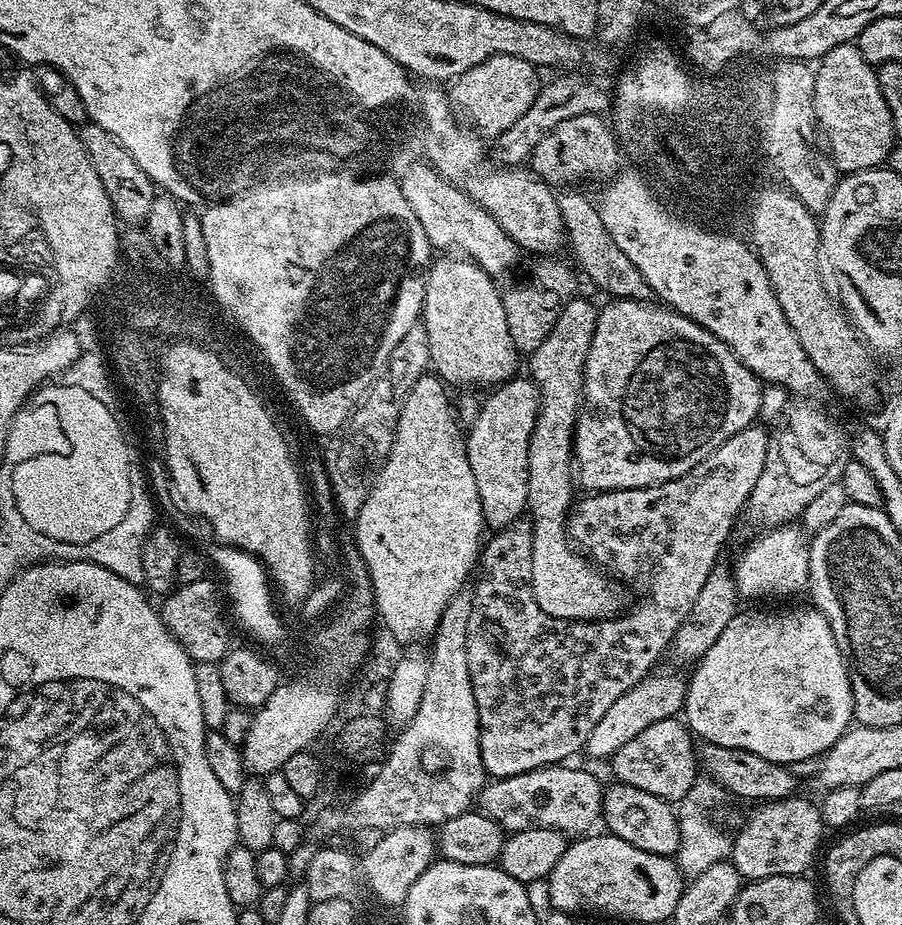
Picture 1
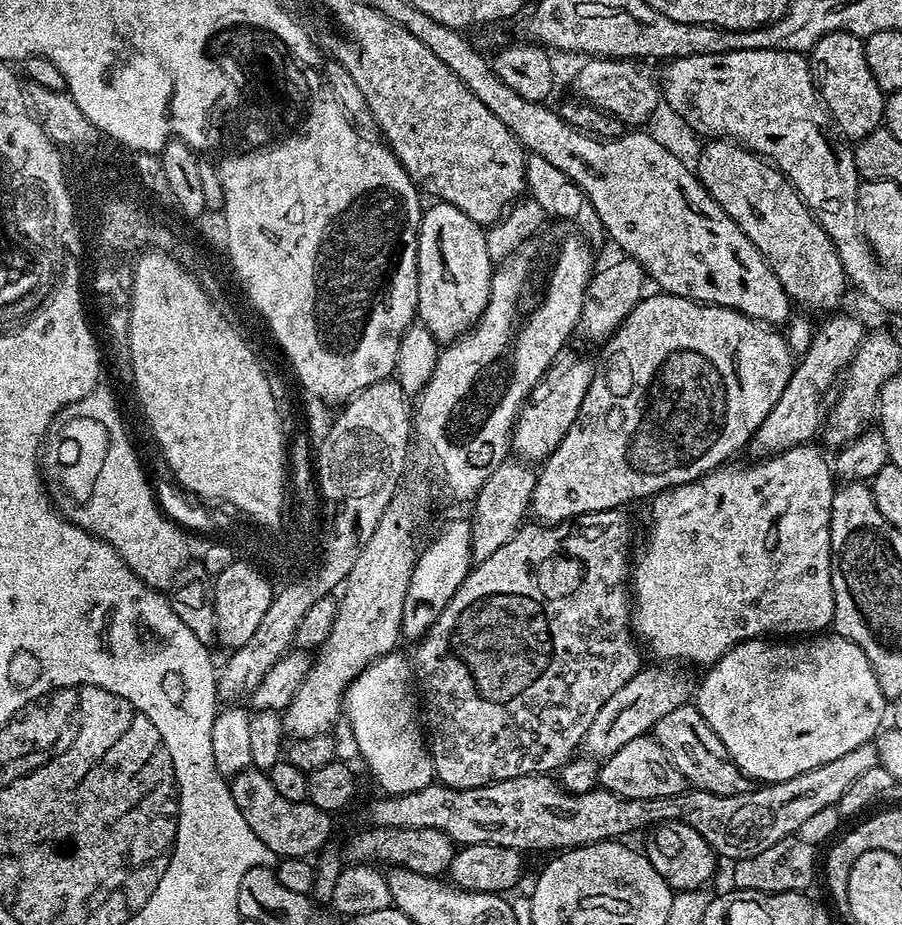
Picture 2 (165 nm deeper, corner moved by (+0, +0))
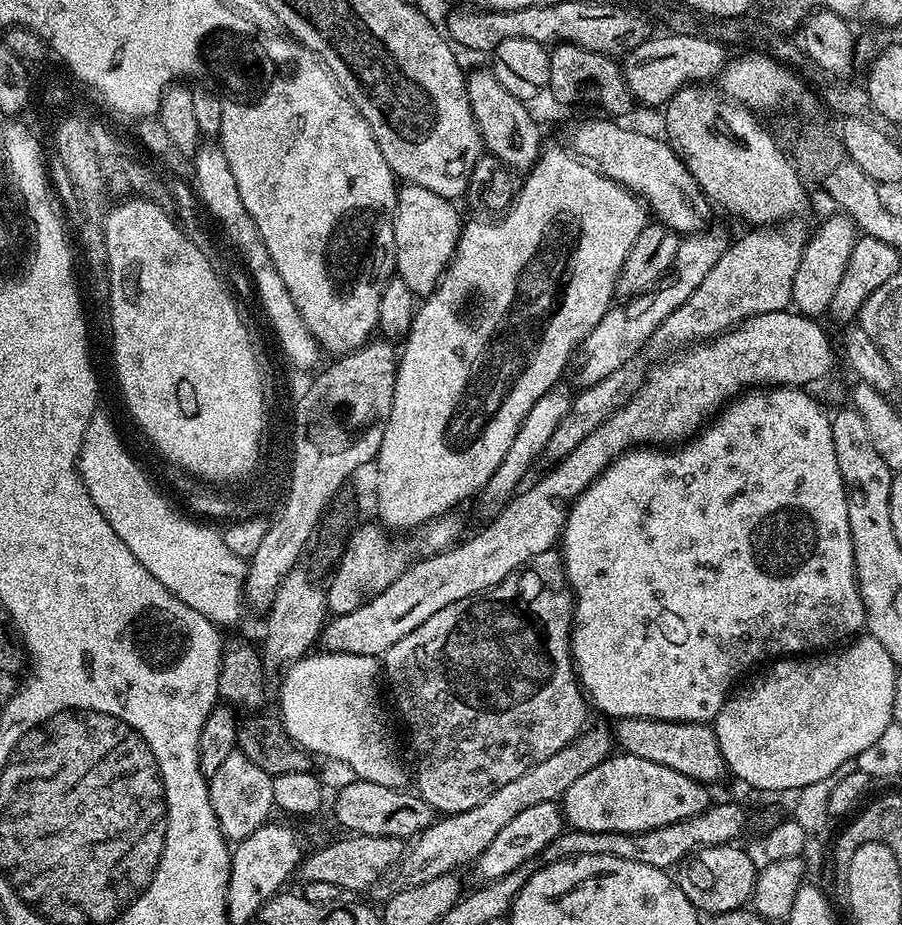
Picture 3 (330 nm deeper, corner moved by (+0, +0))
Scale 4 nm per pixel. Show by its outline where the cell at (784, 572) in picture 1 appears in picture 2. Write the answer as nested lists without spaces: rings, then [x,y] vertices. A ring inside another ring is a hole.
[[[811,443],[798,444],[787,448],[785,452],[775,453],[767,458],[757,459],[757,464],[748,464],[745,468],[721,466],[713,472],[707,472],[699,480],[680,484],[676,488],[667,488],[651,497],[652,525],[648,528],[648,538],[644,544],[644,554],[631,569],[630,596],[634,601],[632,627],[641,641],[652,640],[652,652],[657,661],[672,662],[675,656],[689,656],[696,664],[711,666],[722,654],[730,651],[741,640],[761,638],[800,638],[803,632],[820,634],[832,623],[834,614],[834,590],[832,589],[832,543],[830,542],[830,510],[834,491],[834,472],[824,461],[824,456]]]

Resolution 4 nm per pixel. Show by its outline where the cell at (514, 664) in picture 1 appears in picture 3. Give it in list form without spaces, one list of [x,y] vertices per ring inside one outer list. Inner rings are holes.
[[[559,551],[543,552],[538,554],[524,567],[519,568],[517,572],[512,572],[503,580],[498,582],[487,592],[479,592],[476,596],[470,598],[462,598],[458,602],[454,602],[450,606],[446,606],[446,610],[438,610],[438,614],[434,614],[430,618],[426,618],[426,622],[422,622],[422,626],[418,626],[418,630],[410,630],[410,634],[406,634],[406,638],[398,638],[398,642],[394,642],[394,646],[390,646],[382,655],[382,672],[392,683],[392,696],[396,699],[396,704],[400,707],[400,712],[404,715],[404,724],[408,727],[408,740],[412,743],[412,752],[416,755],[416,785],[415,791],[424,799],[427,804],[437,813],[451,814],[453,812],[465,812],[474,806],[478,806],[478,802],[486,802],[486,798],[490,798],[490,794],[494,794],[494,790],[498,790],[498,786],[506,786],[506,782],[511,782],[513,778],[519,778],[521,774],[526,774],[526,770],[530,770],[538,762],[546,762],[546,758],[550,758],[550,754],[558,754],[558,750],[562,750],[567,744],[572,743],[581,732],[584,731],[589,723],[588,712],[590,713],[590,705],[581,689],[580,681],[576,678],[576,669],[572,663],[572,625],[574,623],[574,597],[570,591],[570,585],[566,574],[564,573],[564,562]]]

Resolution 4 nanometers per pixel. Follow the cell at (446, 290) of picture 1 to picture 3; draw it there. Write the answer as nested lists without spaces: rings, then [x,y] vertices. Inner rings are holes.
[[[404,184],[396,193],[394,218],[394,246],[396,247],[395,275],[410,286],[412,295],[423,298],[440,283],[440,277],[456,255],[460,241],[462,219],[456,213],[457,205],[417,184]]]

